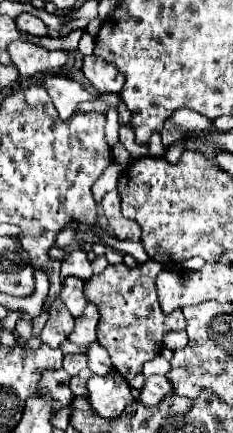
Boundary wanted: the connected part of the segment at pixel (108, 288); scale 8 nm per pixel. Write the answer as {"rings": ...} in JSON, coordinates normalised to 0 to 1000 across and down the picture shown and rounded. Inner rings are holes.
{"rings":[[[674,603],[605,607],[571,621],[545,612],[459,612],[433,635],[408,635],[373,649],[365,681],[391,700],[416,704],[433,737],[416,760],[416,788],[459,806],[485,843],[536,861],[536,875],[562,880],[614,857],[614,838],[691,820],[700,778],[734,764],[785,764],[803,741],[777,718],[708,727],[674,695],[665,640],[700,621]]]}

